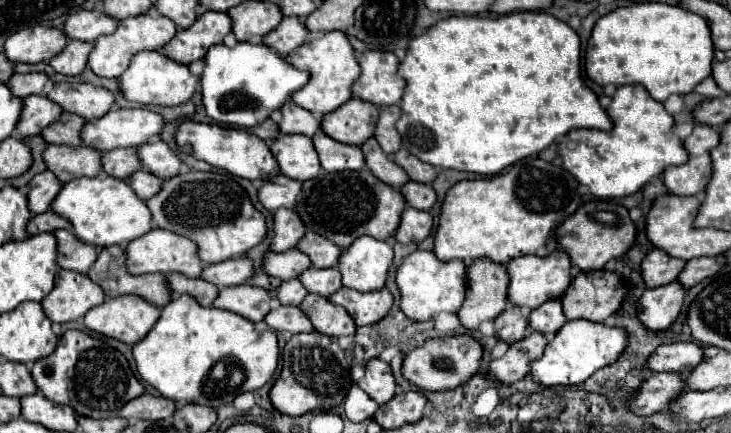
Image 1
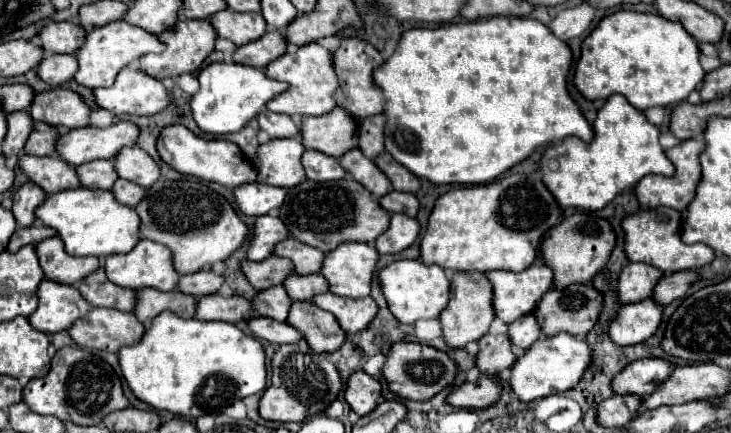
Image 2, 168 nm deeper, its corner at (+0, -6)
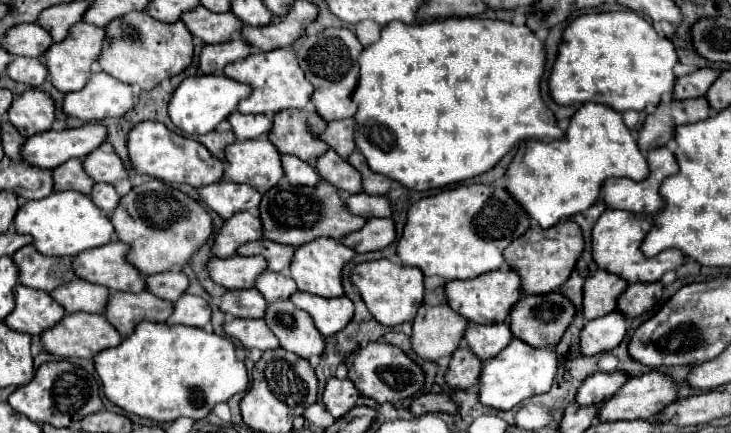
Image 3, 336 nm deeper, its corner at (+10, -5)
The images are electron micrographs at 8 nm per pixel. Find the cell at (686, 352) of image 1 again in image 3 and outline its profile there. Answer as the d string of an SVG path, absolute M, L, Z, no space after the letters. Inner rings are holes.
M624 371L594 373L578 389L576 401L580 405L600 405L608 401L608 397L612 397L612 393L616 393L616 389L620 389L620 385L624 385L626 379L628 379L628 373Z

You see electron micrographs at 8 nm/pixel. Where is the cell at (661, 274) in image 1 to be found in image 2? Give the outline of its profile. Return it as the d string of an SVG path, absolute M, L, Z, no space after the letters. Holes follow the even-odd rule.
M626 264L622 268L622 272L618 276L618 284L616 284L618 302L634 304L634 302L646 300L660 278L662 278L662 272L654 270L652 266Z

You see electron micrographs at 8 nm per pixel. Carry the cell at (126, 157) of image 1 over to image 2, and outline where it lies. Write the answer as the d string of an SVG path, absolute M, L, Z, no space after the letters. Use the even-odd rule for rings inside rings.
M112 160L86 162L86 164L76 168L76 174L80 178L80 186L84 186L84 188L102 188L102 190L110 190L112 184L118 178Z

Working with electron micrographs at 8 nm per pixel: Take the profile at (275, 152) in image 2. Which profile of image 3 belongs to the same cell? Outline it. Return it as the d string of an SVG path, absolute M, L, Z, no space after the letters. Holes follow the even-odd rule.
M268 139L236 141L226 147L224 181L248 183L264 193L284 177L280 151Z

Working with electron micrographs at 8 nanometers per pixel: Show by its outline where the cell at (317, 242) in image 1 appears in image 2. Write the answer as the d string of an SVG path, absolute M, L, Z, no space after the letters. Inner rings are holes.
M286 238L284 242L278 242L274 246L274 256L284 256L294 264L294 272L298 274L314 274L320 270L324 252L314 250L306 246L304 242L298 242L296 238Z

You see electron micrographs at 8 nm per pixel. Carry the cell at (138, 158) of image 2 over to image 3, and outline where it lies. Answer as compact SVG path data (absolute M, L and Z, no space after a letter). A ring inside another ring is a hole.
M96 149L84 159L84 171L102 183L116 183L128 179L128 171L122 159L110 149Z

